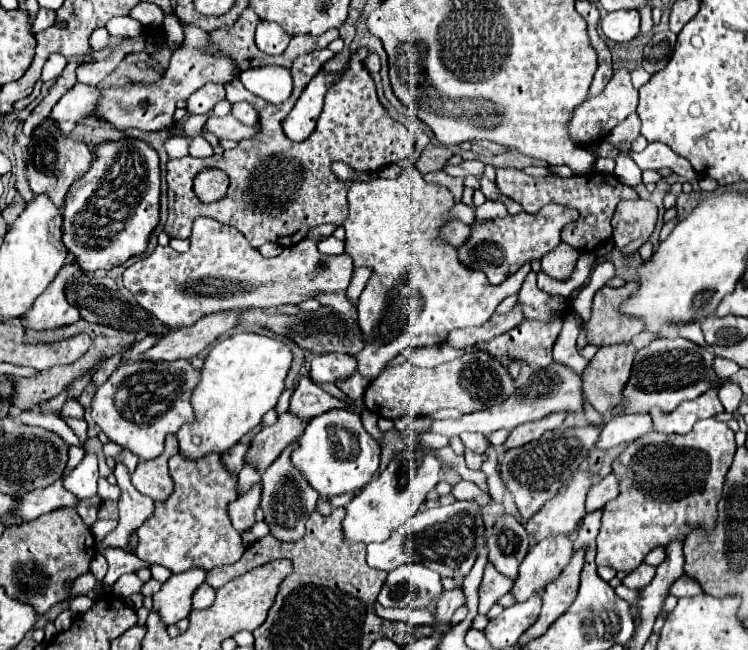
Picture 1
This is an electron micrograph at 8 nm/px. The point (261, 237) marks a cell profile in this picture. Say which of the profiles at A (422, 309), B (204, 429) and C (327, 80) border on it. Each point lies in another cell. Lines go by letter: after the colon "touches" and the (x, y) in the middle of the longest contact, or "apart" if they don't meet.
A: touches (348, 203)
B: apart
C: touches (319, 113)

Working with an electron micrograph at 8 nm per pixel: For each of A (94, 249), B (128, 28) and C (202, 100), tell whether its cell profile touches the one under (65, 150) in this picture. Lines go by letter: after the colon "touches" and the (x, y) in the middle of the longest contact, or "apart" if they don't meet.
A: touches (75, 179)
B: apart
C: apart

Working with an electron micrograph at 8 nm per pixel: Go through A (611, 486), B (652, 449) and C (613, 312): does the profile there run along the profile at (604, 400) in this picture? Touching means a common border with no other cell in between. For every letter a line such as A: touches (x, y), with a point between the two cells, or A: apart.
A: apart
B: apart
C: touches (615, 344)

